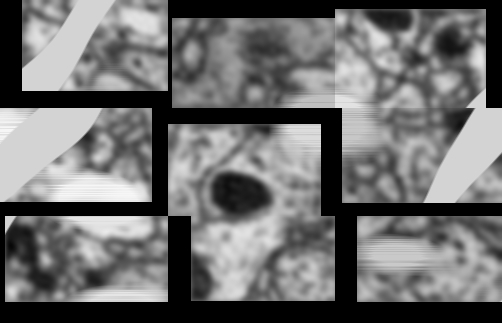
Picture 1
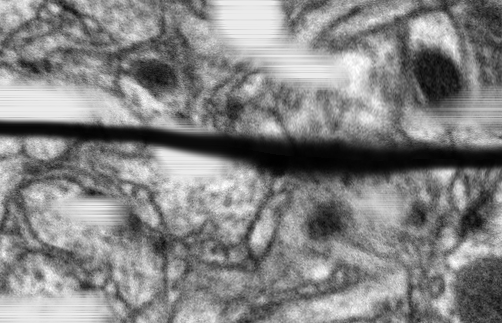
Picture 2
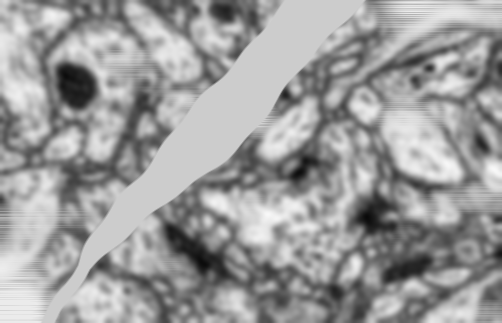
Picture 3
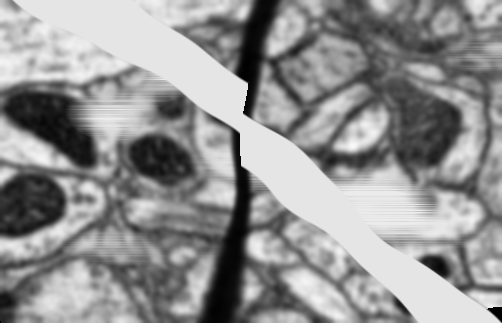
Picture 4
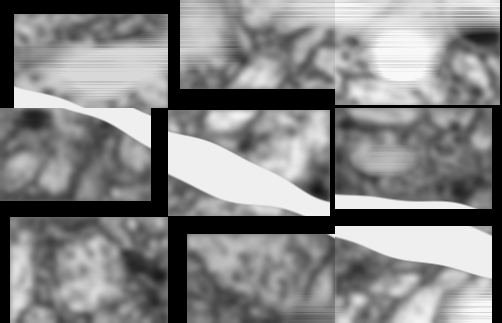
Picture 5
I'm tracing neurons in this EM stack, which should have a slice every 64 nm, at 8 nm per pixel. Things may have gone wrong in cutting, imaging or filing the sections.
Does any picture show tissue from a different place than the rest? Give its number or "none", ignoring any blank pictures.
4

